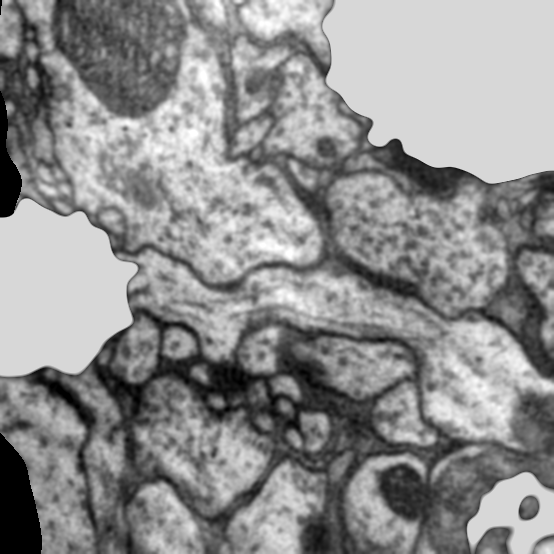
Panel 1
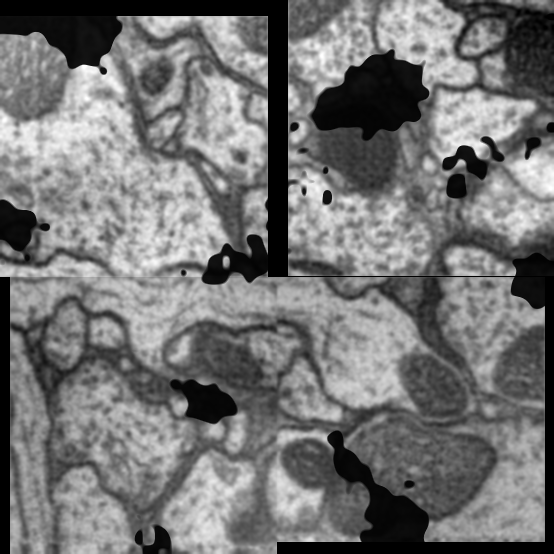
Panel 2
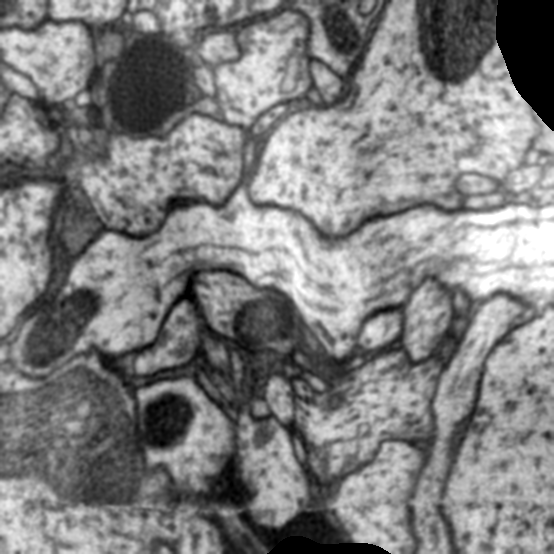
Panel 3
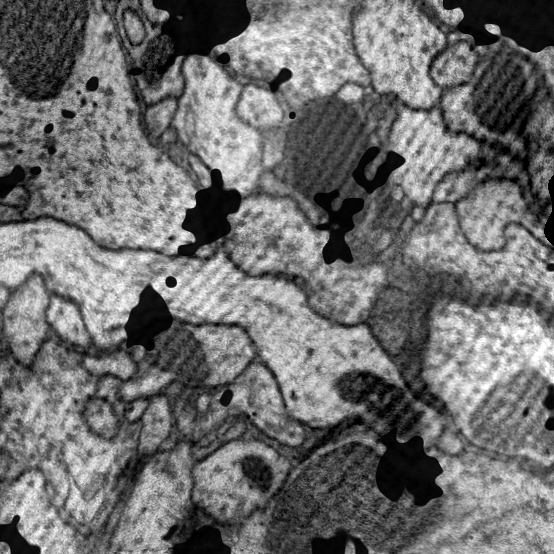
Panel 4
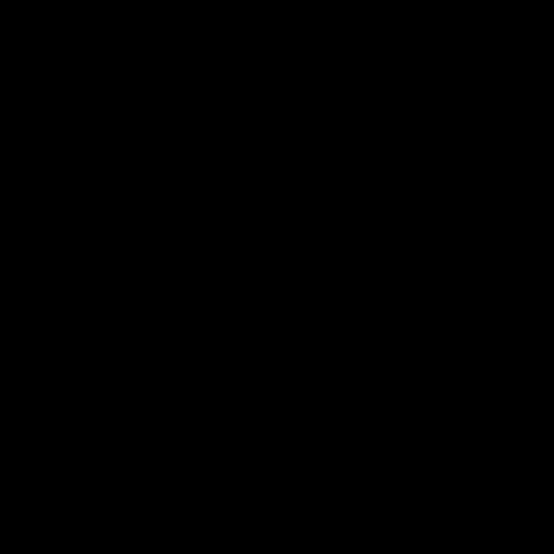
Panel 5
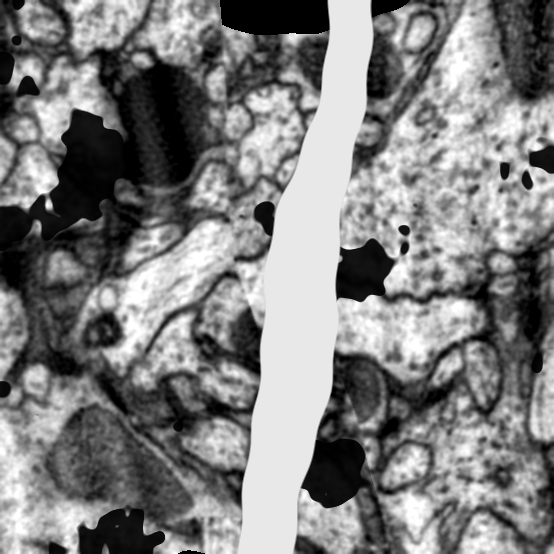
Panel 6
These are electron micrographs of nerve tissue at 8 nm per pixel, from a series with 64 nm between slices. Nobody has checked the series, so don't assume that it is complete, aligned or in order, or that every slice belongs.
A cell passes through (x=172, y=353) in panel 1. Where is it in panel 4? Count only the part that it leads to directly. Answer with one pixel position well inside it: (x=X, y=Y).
(x=67, y=319)

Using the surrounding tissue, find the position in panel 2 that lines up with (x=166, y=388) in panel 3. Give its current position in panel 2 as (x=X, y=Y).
(x=308, y=434)

